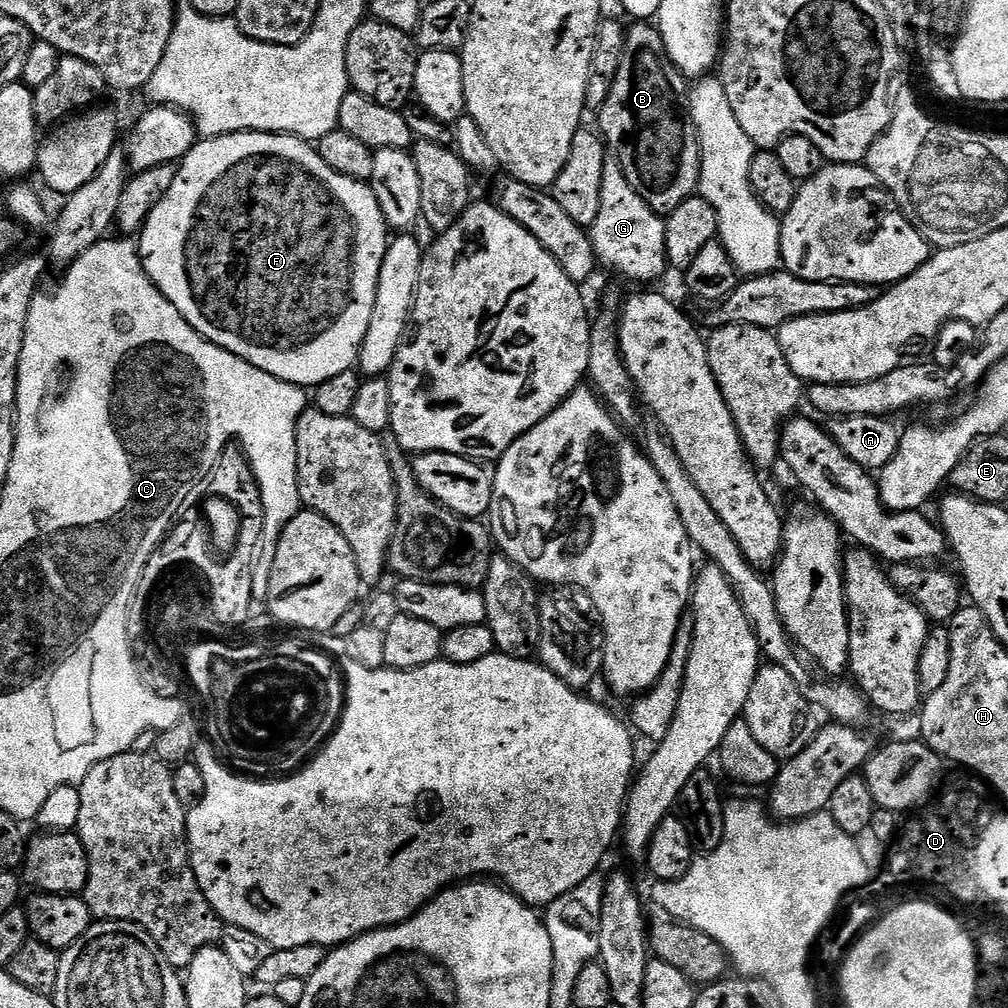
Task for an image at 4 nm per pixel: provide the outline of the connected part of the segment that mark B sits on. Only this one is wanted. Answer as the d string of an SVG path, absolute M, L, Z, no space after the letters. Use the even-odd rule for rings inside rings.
M636 22L631 26L633 28L629 27L624 34L624 53L622 54L622 62L618 66L618 74L614 78L614 86L610 86L610 98L606 98L606 102L598 109L598 116L600 116L598 131L605 145L614 153L614 159L622 166L622 170L626 174L630 186L634 186L634 190L637 194L639 194L655 212L667 214L673 212L682 201L691 198L700 186L700 141L696 138L696 130L693 128L692 118L688 114L690 84L686 77L676 69L674 62L666 54L666 46L662 42L662 34L660 33L659 27L653 26L648 22Z

